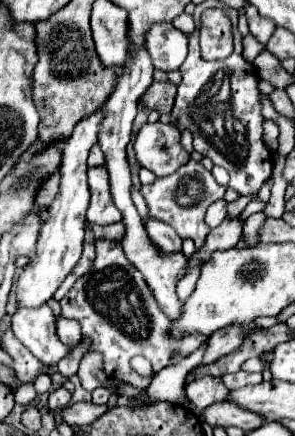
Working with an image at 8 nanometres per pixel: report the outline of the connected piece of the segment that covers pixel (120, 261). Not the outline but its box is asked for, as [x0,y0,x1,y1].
[60,240,208,390]

